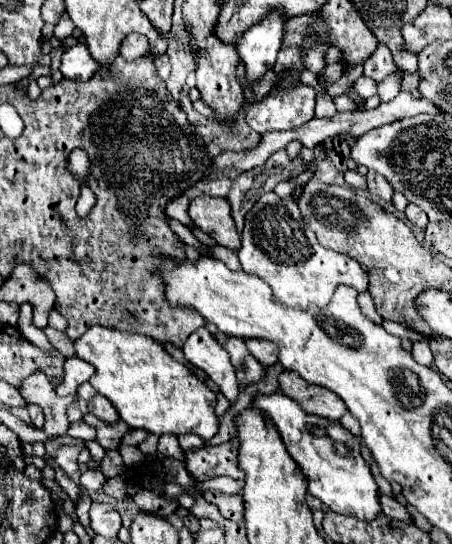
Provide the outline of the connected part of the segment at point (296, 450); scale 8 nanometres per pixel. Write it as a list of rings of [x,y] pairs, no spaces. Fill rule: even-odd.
[[[260,394],[254,402],[278,428],[286,450],[298,462],[300,470],[308,474],[308,492],[322,500],[332,512],[356,516],[362,520],[374,520],[382,514],[378,484],[370,474],[370,464],[360,454],[360,440],[352,436],[340,422],[330,422],[314,414],[306,414],[294,400],[284,394]]]

